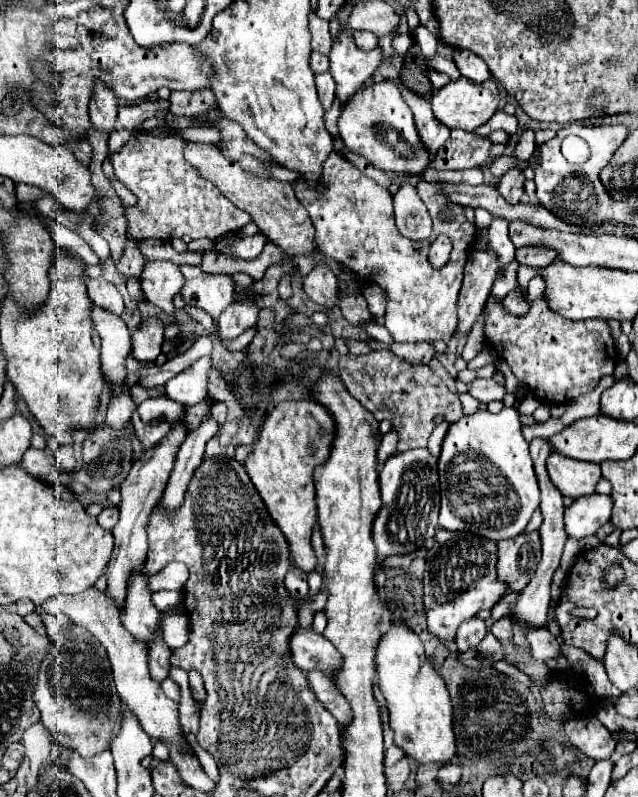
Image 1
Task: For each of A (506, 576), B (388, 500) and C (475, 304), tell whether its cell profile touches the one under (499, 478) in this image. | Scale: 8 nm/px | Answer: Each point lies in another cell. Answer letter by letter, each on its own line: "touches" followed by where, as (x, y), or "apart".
A: touches (510, 538)
B: touches (440, 492)
C: apart

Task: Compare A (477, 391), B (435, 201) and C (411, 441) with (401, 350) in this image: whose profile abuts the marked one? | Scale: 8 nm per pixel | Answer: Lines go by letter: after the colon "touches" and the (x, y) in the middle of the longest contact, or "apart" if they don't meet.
A: apart
B: touches (412, 341)
C: touches (403, 360)

